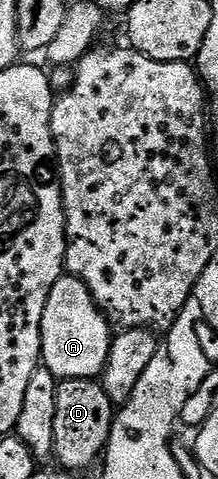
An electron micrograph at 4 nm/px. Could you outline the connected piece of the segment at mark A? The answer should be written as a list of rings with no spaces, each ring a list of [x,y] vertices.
[[[63,273],[48,301],[42,318],[41,362],[54,374],[55,379],[98,379],[106,368],[112,324],[96,305],[92,293],[75,275]]]

